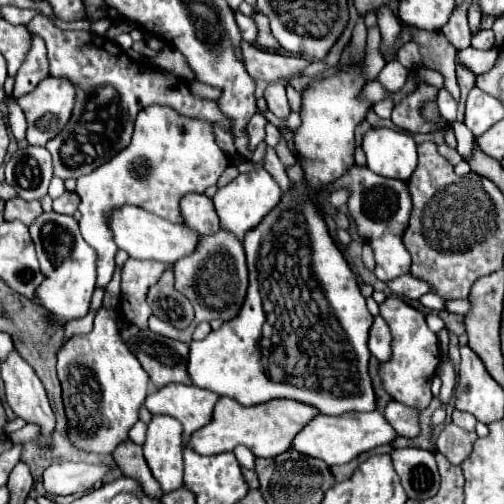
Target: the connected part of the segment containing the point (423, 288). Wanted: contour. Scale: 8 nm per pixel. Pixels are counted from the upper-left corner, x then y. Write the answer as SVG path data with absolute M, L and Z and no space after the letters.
M404 274L404 276L396 278L396 280L392 280L388 286L390 286L390 290L394 294L410 298L410 300L418 300L422 294L430 292L430 286L426 282L422 282L422 280L412 278L412 274Z

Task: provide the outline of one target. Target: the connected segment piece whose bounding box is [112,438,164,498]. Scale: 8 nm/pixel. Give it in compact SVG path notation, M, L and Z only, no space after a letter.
M130 438L120 442L120 446L112 452L118 468L122 470L124 476L128 478L134 478L136 482L140 482L144 494L148 494L148 498L160 498L164 492L162 488L158 486L158 482L154 480L146 460L144 460L144 454L142 454L142 446L134 444Z

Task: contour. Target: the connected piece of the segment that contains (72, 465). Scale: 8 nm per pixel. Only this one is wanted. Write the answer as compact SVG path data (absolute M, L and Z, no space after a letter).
M56 462L44 470L42 484L48 494L84 494L108 472L106 466L82 462Z

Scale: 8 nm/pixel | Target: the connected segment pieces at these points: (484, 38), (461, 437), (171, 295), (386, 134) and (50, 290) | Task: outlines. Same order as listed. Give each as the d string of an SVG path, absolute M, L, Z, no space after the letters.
M480 30L476 36L472 36L472 46L480 50L488 50L494 46L494 32L492 30Z
M448 422L444 426L444 430L438 436L436 448L438 452L442 452L452 464L462 464L470 454L472 454L472 446L476 442L476 434L474 432L466 432L462 428L458 428L456 424Z
M166 270L166 274L150 288L148 302L150 302L154 316L172 324L174 328L184 330L194 320L192 304L174 288L172 270Z
M370 128L362 138L366 164L386 178L408 180L416 168L416 142L410 134L394 128Z
M48 212L40 214L30 224L30 234L36 244L36 254L46 280L38 288L36 302L52 312L60 322L82 318L90 310L90 298L96 288L96 260L94 248L88 246L72 216Z

